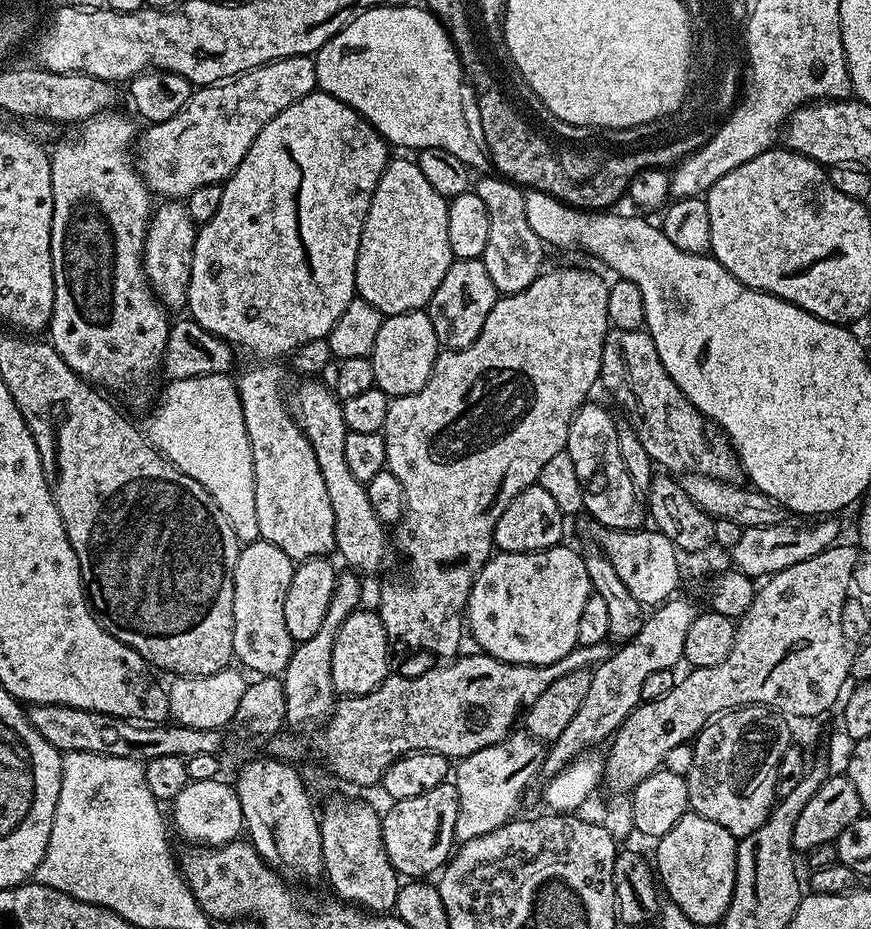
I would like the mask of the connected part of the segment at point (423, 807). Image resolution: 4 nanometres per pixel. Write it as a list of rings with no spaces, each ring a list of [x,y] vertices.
[[[445,782],[434,786],[434,790],[426,790],[426,794],[418,794],[418,798],[406,798],[395,801],[392,809],[382,816],[382,842],[394,870],[404,878],[428,878],[439,873],[448,863],[454,852],[454,822],[458,822],[458,790],[455,783]]]

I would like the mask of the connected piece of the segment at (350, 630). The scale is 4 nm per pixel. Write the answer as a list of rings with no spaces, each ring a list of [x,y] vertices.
[[[357,610],[342,622],[338,638],[334,638],[334,654],[330,658],[332,686],[341,697],[361,696],[372,692],[390,674],[388,668],[388,647],[390,641],[380,621],[379,611]]]

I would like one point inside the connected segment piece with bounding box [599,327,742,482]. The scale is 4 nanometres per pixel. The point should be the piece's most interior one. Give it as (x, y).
(672, 430)

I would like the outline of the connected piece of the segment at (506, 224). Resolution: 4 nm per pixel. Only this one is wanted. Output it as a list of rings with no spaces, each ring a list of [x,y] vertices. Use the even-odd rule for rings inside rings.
[[[499,174],[491,175],[482,177],[474,184],[478,198],[486,202],[486,214],[490,214],[490,238],[486,238],[482,259],[486,274],[490,274],[490,282],[494,282],[497,293],[509,296],[526,290],[526,286],[538,279],[545,267],[546,245],[538,238],[538,234],[534,234],[534,230],[530,230],[530,222],[526,222],[525,189]]]

